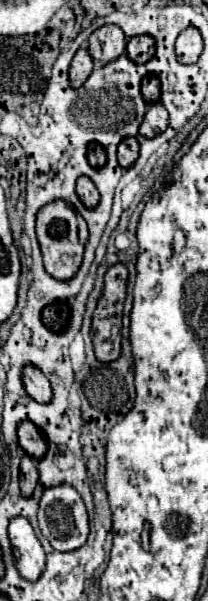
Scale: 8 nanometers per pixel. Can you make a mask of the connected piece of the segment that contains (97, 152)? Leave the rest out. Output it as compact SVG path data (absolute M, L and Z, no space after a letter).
M92 141L92 143L88 145L86 157L88 157L88 163L90 163L92 167L102 167L102 165L106 163L106 151L104 151L104 147L102 147L100 143L96 143L96 141Z

